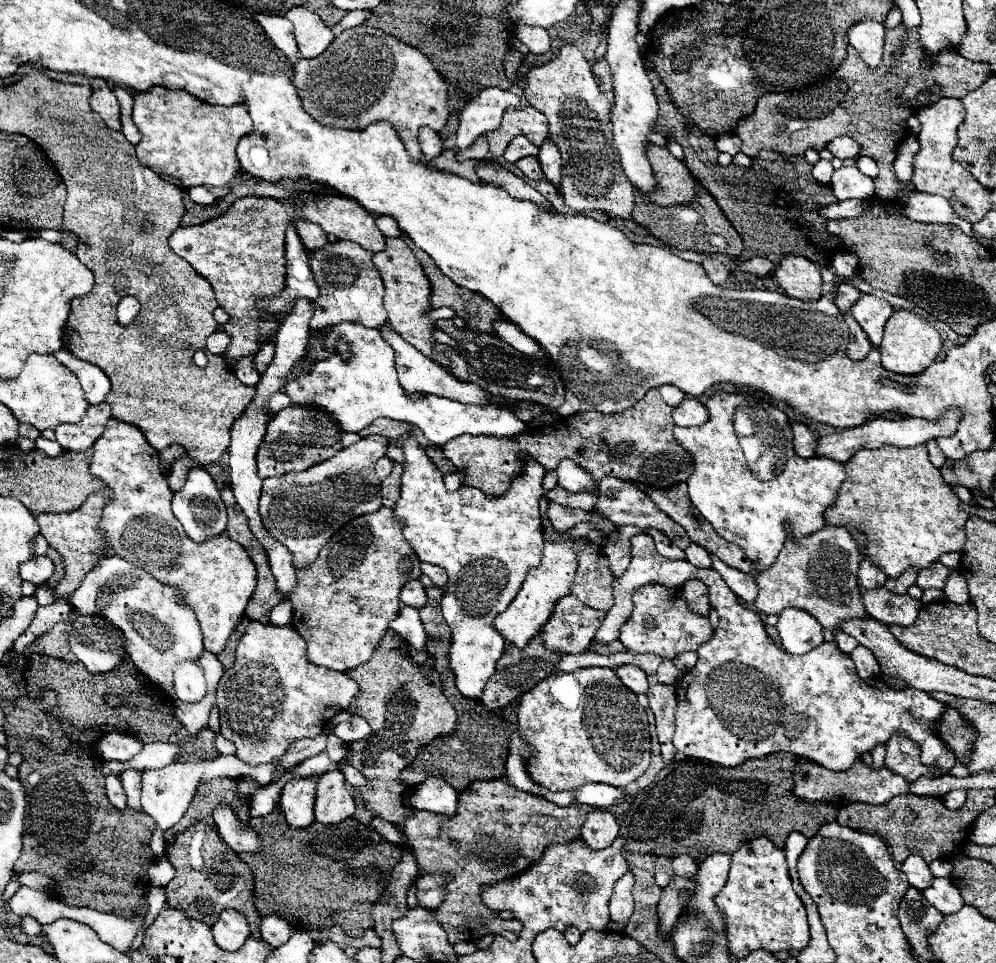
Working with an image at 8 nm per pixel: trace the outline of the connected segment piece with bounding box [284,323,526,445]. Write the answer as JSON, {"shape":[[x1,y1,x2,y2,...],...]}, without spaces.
{"shape":[[338,323,330,327,324,339,328,349,334,349,338,341,344,339,352,349,350,361,346,363,342,361,340,355,332,353,330,359,318,361,312,373,288,381,284,393,290,397,294,405,308,405,326,413,346,433,360,433,378,417,388,417,416,425,434,445,444,445,448,439,464,433,510,437,510,435,520,435,526,429,526,425,516,415,504,409,464,405,436,395,424,395,422,399,410,399,408,395,404,395,396,379,392,347,388,347,388,343,380,339,378,329,366,329,360,327,358,323]]}

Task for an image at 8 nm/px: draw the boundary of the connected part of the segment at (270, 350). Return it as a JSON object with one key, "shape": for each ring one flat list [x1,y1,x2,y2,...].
{"shape":[[268,341,268,343,266,343,266,345,256,353,256,359,254,359,256,369,258,369,260,373,264,373,266,367,270,365,272,357,274,357,274,341]]}

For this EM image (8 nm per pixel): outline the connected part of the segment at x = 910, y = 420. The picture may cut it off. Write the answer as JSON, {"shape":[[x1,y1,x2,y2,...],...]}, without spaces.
{"shape":[[956,407,946,409,938,419,920,419,920,417,900,417,900,419,884,419,884,417,876,417,876,419,868,419,868,423,860,425,860,427,852,427,852,429,842,429,840,433,834,435,826,435,818,441,816,447,816,455,820,457,832,457,836,461,846,463,854,453,858,453,860,449,880,449,884,445,896,445,896,447,916,447,922,445,930,439,938,439,938,437,950,437,956,433,958,421,962,419,962,411]]}

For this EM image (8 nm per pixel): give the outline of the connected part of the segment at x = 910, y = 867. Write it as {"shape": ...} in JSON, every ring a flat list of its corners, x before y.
{"shape":[[912,855,902,863,902,871,908,877,908,883,920,891,924,891,926,887,930,887,934,875,928,869,928,865,924,863,924,859,920,859,920,855]]}

